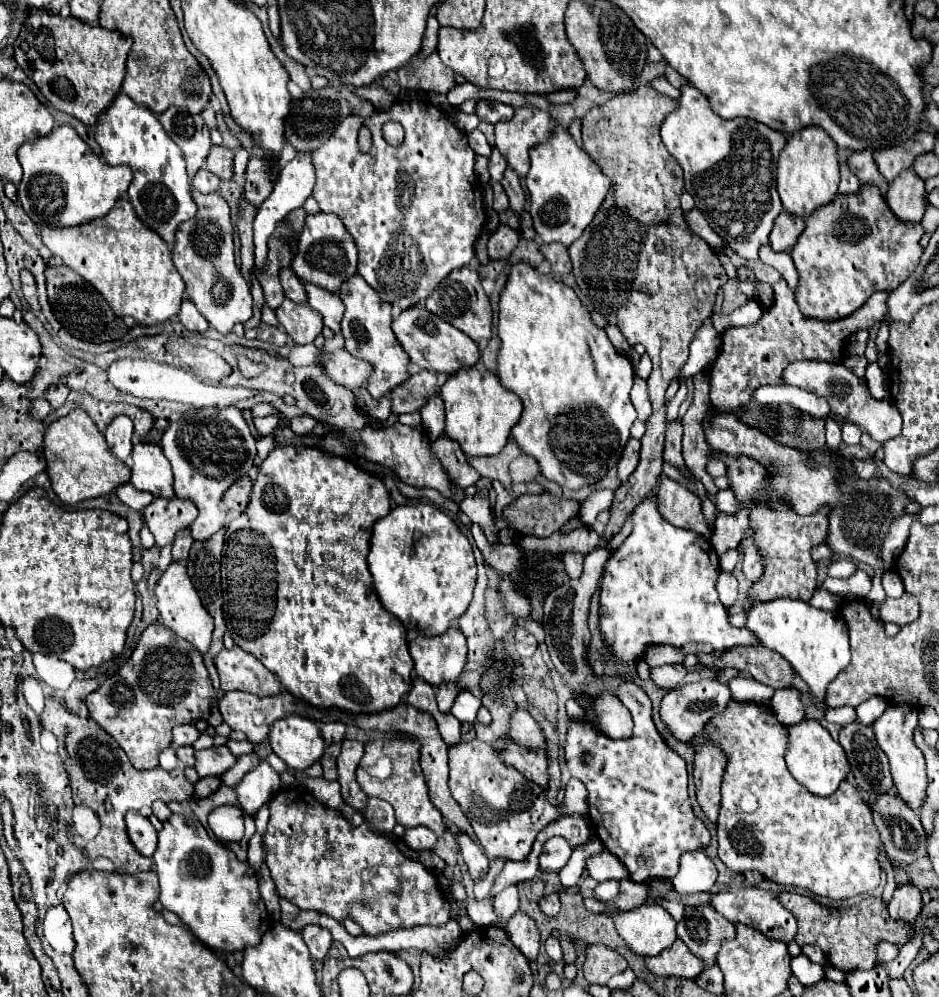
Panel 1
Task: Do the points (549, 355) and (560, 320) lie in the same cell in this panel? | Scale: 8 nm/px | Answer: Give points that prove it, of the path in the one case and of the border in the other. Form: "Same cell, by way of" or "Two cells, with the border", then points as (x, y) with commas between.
Same cell, by way of (552, 337)

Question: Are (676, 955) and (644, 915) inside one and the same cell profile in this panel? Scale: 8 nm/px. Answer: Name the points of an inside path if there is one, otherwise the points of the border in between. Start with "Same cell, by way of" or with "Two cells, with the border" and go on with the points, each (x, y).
Two cells, with the border (644, 957), (657, 956), (657, 954), (660, 954), (661, 952), (663, 952), (663, 950), (669, 949), (678, 939)

